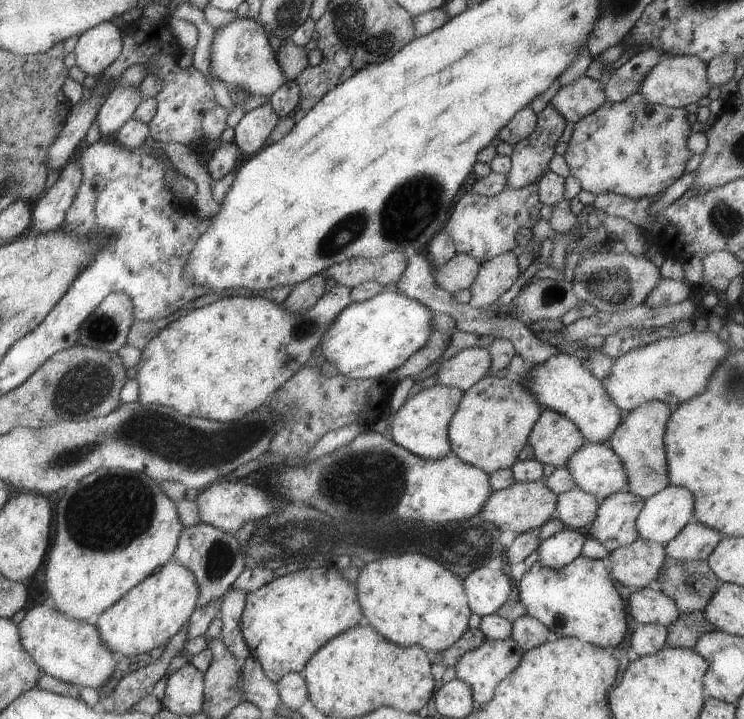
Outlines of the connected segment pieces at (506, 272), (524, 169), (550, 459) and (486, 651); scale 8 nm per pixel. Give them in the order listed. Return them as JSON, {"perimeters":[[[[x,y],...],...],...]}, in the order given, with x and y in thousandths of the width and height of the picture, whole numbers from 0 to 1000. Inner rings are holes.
{"perimeters":[[[[690,349],[669,355],[645,369],[645,376],[632,396],[633,427],[645,430],[667,420],[700,382],[698,362]]],[[[739,143],[730,154],[722,159],[723,175],[715,186],[692,200],[687,214],[687,235],[681,242],[681,259],[687,263],[698,263],[703,259],[722,255],[724,248],[738,236],[742,218],[747,214],[747,202],[761,178],[761,166]]],[[[730,569],[715,595],[708,618],[715,622],[719,638],[731,645],[753,648],[761,645],[763,636],[767,636],[776,623],[788,615],[780,597],[762,579],[754,577],[742,569]]],[[[688,887],[677,890],[660,892],[652,889],[652,892],[636,905],[626,907],[612,924],[613,942],[626,947],[634,958],[636,972],[640,978],[656,976],[664,965],[667,953],[680,943],[696,925],[706,907],[694,896],[694,892]]]]}

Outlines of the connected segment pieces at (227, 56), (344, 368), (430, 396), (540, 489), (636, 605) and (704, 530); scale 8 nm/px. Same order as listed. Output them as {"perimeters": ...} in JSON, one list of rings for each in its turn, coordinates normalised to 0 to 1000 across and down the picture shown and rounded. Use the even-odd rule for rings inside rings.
{"perimeters":[[[[320,24],[315,31],[290,40],[284,64],[285,97],[305,120],[321,121],[339,134],[366,134],[386,111],[366,68],[360,43],[343,26]]],[[[523,401],[495,417],[473,421],[457,434],[452,448],[441,455],[430,474],[425,492],[450,506],[457,522],[469,527],[505,527],[538,512],[565,484],[573,481],[579,466],[582,435],[565,419],[548,414],[543,408]]],[[[583,535],[569,541],[558,549],[552,548],[530,579],[523,580],[526,611],[539,622],[571,638],[595,638],[606,631],[602,606],[603,587],[617,566],[622,545],[613,538]]],[[[675,652],[657,659],[660,688],[644,716],[673,739],[688,739],[698,744],[711,737],[724,736],[747,716],[749,690],[734,675],[731,668],[718,670],[694,669],[685,652]]],[[[872,816],[851,819],[844,843],[855,865],[888,868],[894,872],[903,868],[914,854],[909,839],[899,829]]],[[[930,723],[909,748],[894,757],[894,768],[898,775],[913,780],[949,780],[970,748],[972,743],[961,734]]]]}

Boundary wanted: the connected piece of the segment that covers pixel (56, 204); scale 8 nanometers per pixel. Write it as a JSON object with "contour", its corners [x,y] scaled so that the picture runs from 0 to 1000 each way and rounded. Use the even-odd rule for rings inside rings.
{"contour":[[[97,220],[86,232],[75,255],[48,281],[43,292],[42,325],[66,324],[81,318],[90,292],[97,287],[110,250],[109,234]]]}

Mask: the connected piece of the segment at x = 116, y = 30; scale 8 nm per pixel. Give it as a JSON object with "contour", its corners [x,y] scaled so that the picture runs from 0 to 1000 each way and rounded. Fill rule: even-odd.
{"contour":[[[140,29],[112,45],[101,64],[101,89],[117,104],[129,106],[151,89],[165,68],[164,39]]]}

